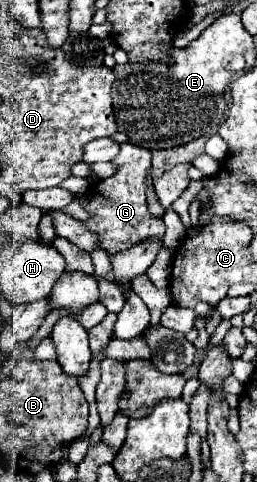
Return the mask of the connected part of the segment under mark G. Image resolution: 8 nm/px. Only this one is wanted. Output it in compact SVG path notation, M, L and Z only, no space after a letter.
M124 143L114 161L118 163L116 175L96 183L90 189L90 213L94 217L86 223L86 227L100 237L102 249L106 249L110 253L118 253L122 249L128 249L148 237L162 237L164 235L162 219L154 219L146 207L150 149L136 147L132 143Z

